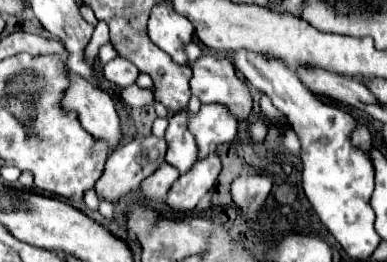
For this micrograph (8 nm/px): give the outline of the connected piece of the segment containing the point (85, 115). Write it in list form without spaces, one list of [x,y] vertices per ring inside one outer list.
[[[70,73],[70,89],[66,91],[62,105],[66,105],[66,111],[78,111],[80,125],[94,139],[106,141],[108,153],[118,147],[122,139],[122,127],[114,109],[114,101],[106,91],[94,87],[80,75]]]

